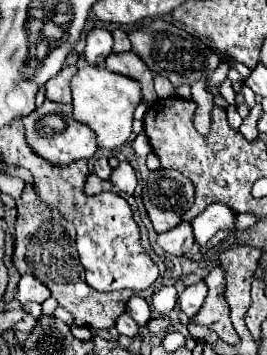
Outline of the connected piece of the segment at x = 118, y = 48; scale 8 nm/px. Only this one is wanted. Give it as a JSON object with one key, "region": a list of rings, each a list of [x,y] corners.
{"region":[[[114,29],[112,31],[112,37],[114,37],[114,51],[116,53],[122,53],[122,51],[132,49],[130,47],[130,39],[128,39],[128,35],[122,29]]]}

